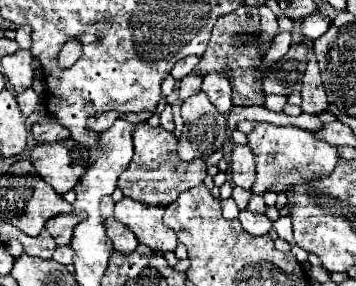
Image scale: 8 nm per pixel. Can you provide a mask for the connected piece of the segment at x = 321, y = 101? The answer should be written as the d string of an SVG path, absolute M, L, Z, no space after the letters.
M302 38L304 44L308 44L308 70L304 74L304 82L302 82L302 110L308 114L322 114L328 110L328 102L326 102L326 94L324 94L324 86L320 80L320 70L318 64L314 60L314 52L312 52L312 42L308 38Z

